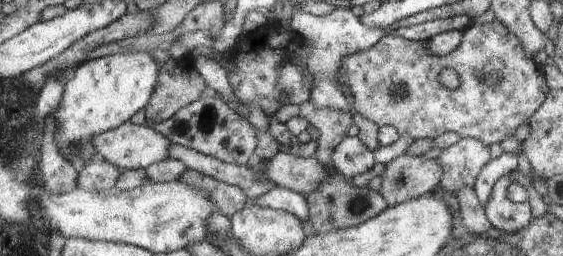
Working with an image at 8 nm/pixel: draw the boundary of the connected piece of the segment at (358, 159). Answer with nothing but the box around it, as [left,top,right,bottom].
[334,136,375,180]

